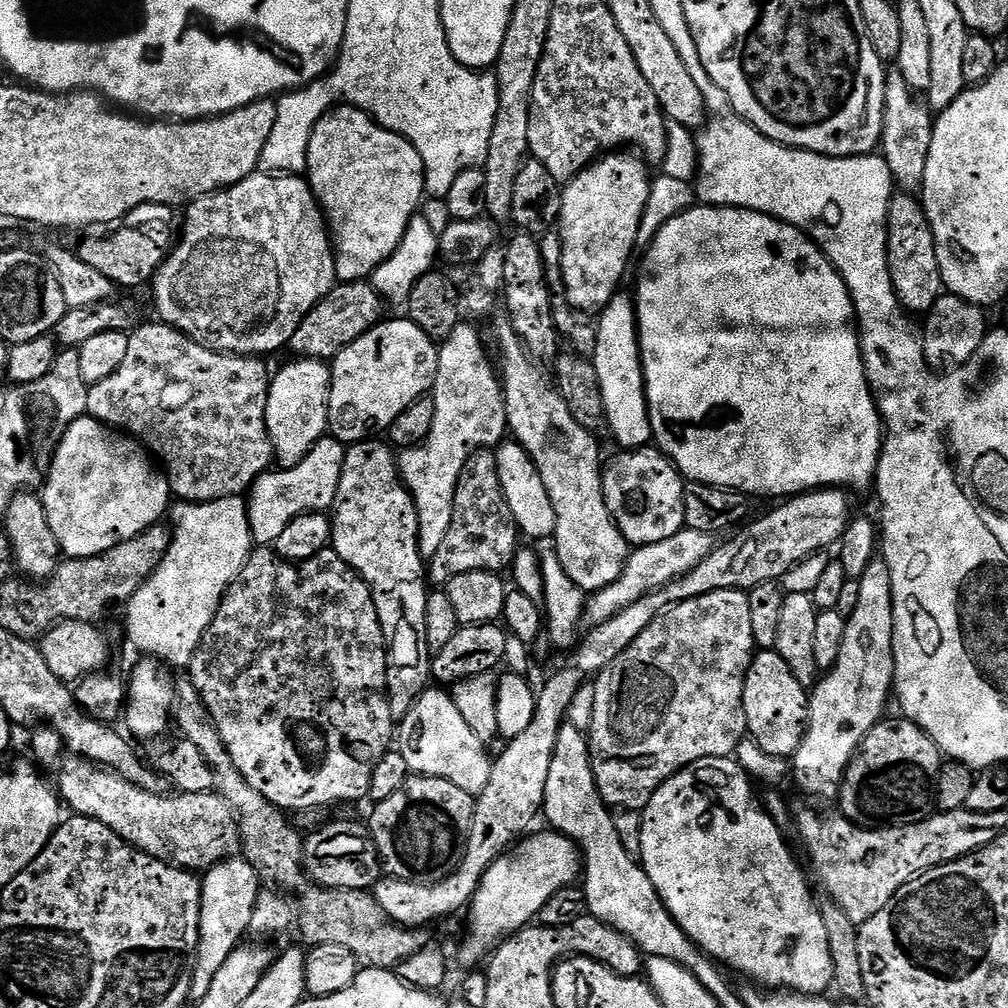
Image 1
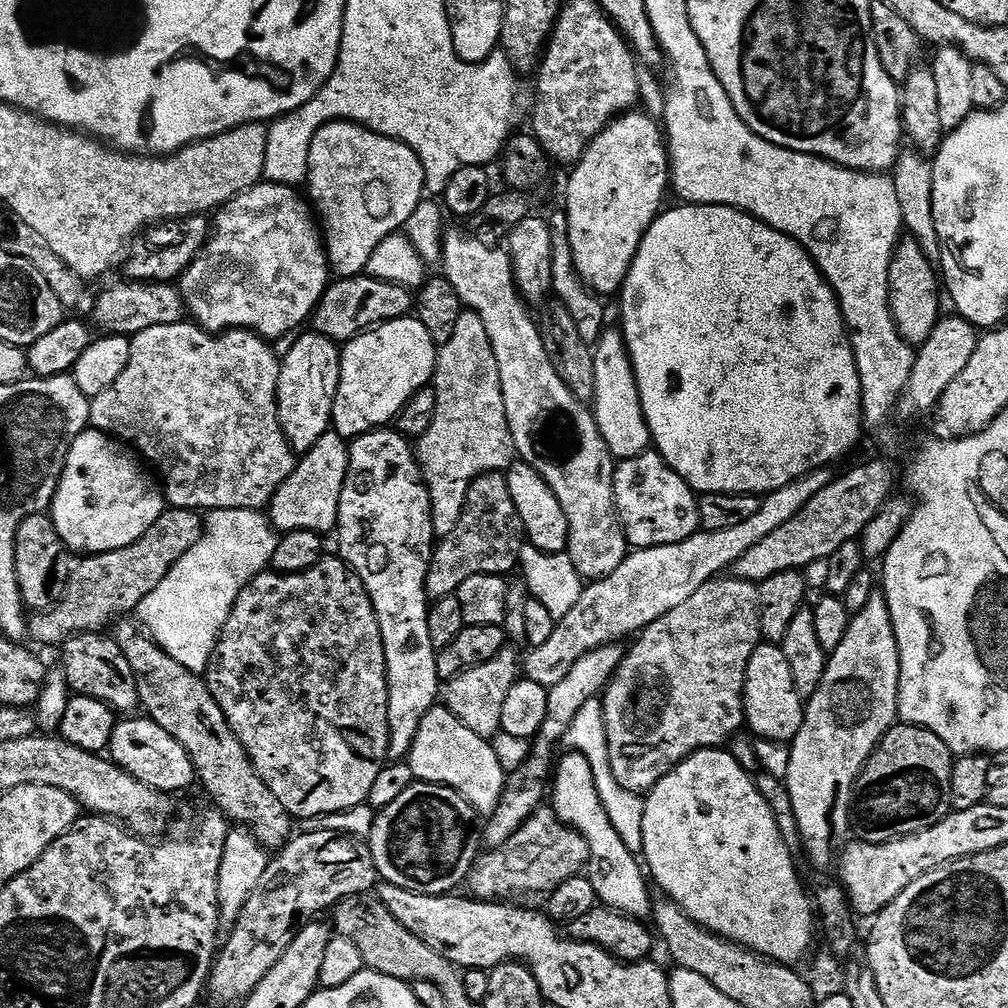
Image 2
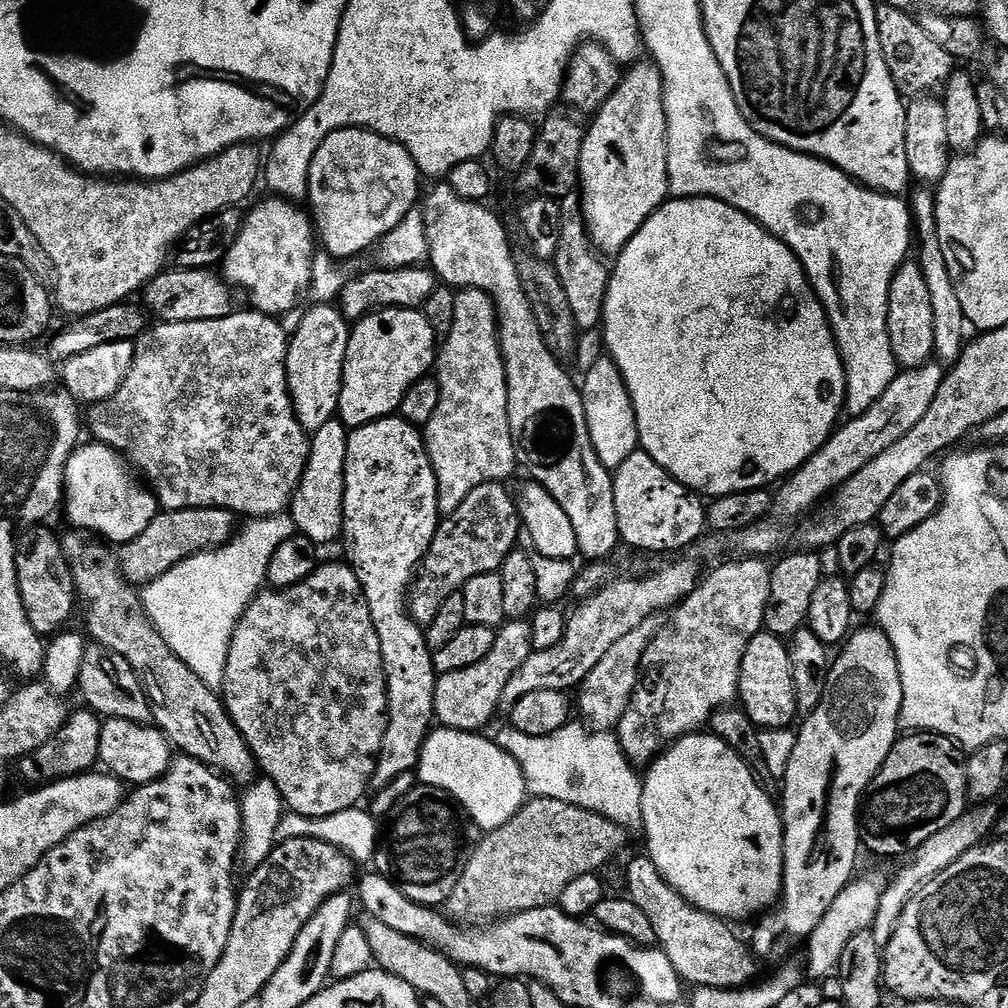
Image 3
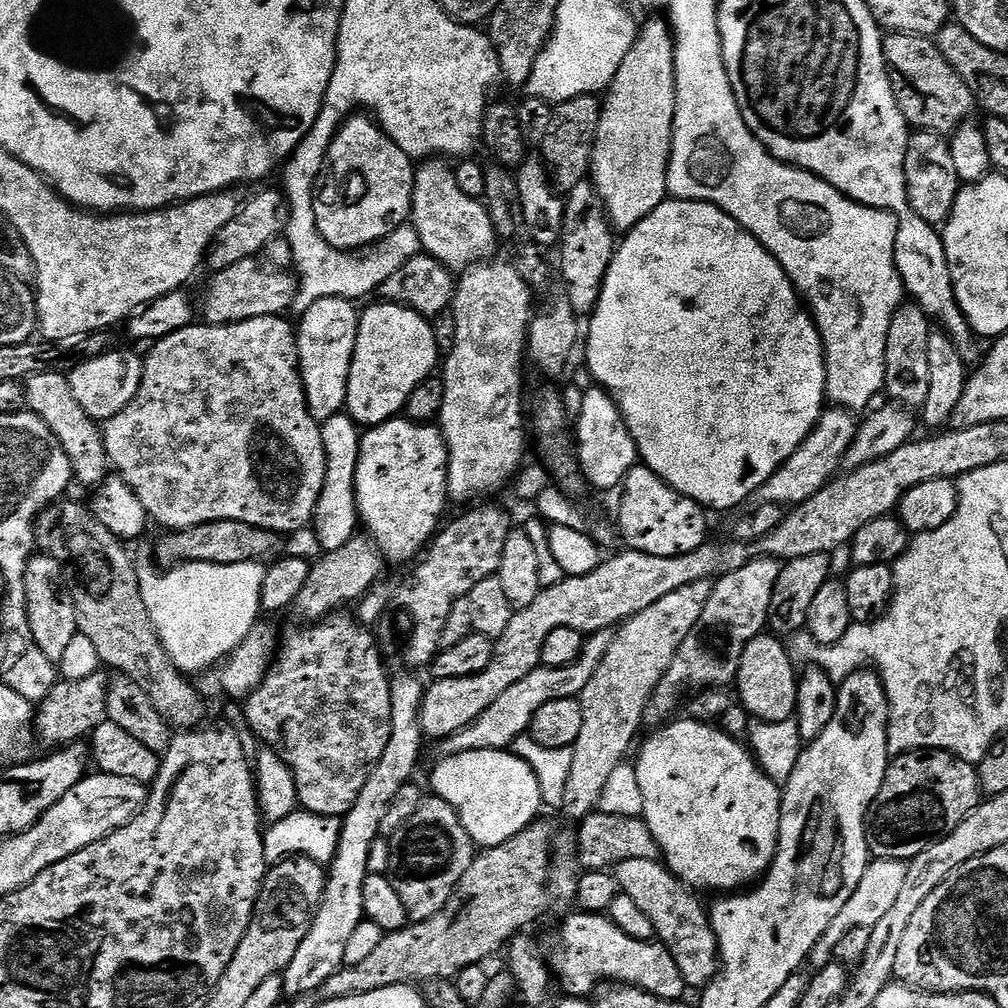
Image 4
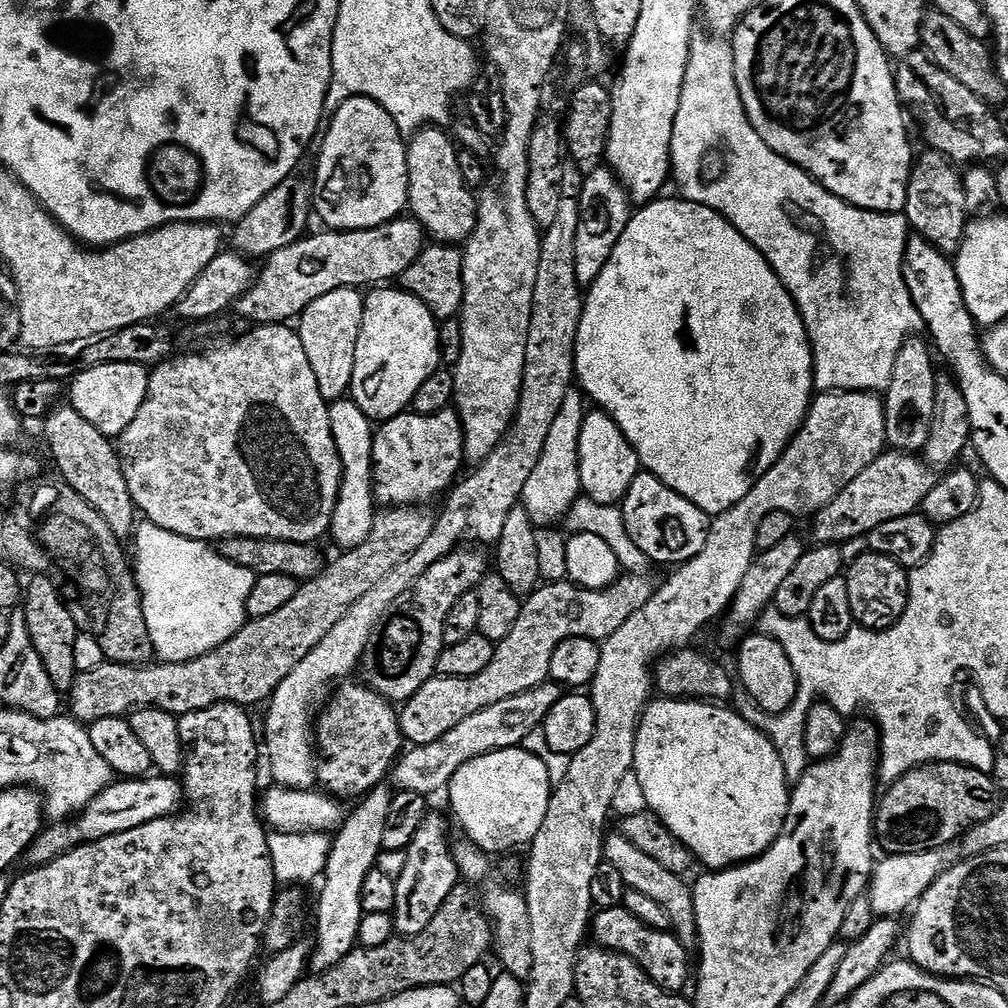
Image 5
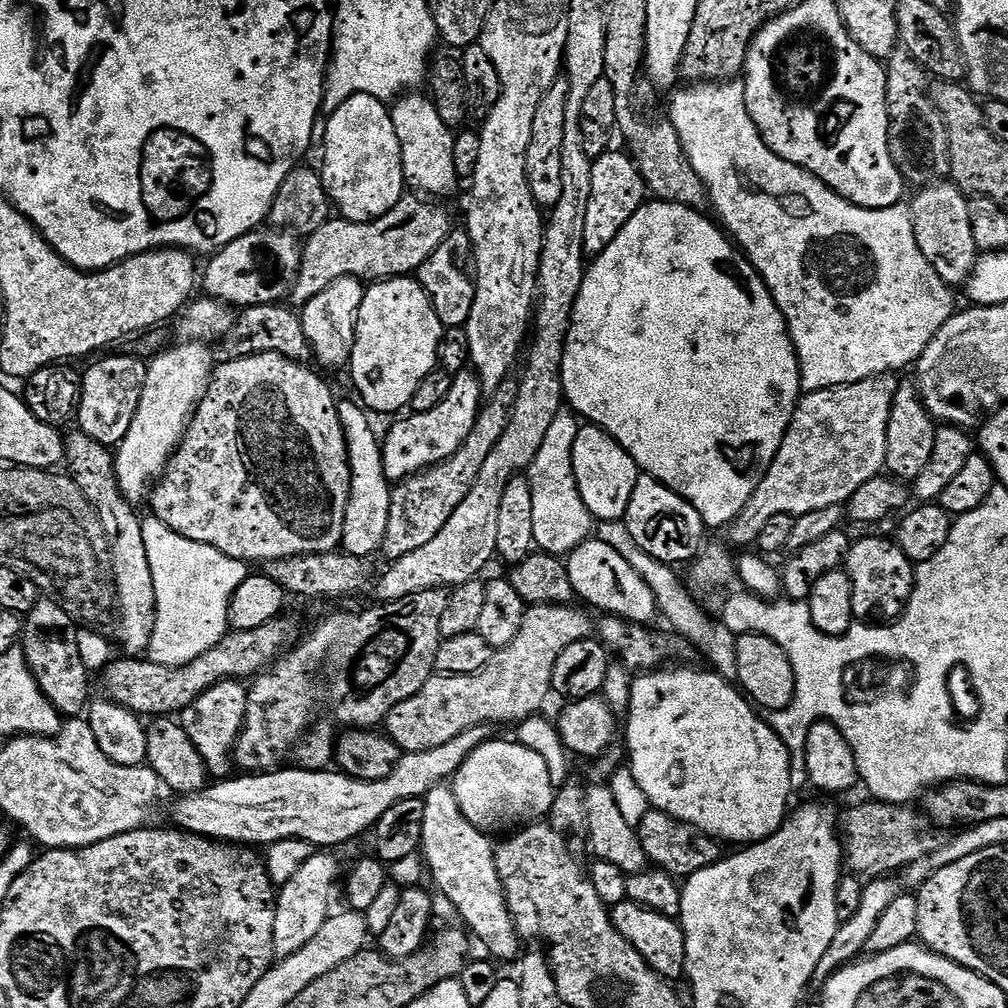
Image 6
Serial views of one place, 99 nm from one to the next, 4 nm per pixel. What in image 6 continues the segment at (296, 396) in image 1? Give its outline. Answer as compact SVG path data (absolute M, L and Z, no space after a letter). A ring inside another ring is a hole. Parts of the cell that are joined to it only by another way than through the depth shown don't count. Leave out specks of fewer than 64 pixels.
M344 276L338 282L326 286L322 294L318 294L309 304L303 305L300 312L302 330L306 330L306 338L312 347L315 363L324 368L347 369L352 363L352 351L356 341L356 323L358 310L362 306L365 285L353 276Z

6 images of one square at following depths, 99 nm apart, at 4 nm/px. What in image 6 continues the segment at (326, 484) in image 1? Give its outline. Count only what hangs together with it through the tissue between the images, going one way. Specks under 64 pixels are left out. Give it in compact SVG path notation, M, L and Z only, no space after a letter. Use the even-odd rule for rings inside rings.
M343 399L338 404L350 466L350 498L346 502L346 522L342 522L342 548L350 556L369 558L368 556L374 555L375 552L379 553L384 546L386 522L390 522L390 498L393 485L386 478L386 470L382 466L382 440L378 432L376 436L375 430L372 429L373 417L359 403L356 404Z

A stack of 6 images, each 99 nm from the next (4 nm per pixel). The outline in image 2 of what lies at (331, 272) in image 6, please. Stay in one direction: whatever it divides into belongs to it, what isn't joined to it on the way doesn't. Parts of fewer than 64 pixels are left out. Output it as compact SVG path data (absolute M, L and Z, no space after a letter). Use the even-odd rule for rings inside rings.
M125 279L124 284L112 284L96 300L91 323L101 333L134 337L150 326L170 326L185 319L186 309L179 287L172 282L145 282Z

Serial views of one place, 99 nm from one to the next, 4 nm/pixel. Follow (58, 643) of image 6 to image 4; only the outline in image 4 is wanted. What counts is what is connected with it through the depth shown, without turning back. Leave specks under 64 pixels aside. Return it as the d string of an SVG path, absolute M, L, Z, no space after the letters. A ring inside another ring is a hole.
M33 554L26 566L26 610L30 618L30 634L38 642L38 650L54 662L59 662L67 644L78 635L76 607L66 583L64 565L47 554Z

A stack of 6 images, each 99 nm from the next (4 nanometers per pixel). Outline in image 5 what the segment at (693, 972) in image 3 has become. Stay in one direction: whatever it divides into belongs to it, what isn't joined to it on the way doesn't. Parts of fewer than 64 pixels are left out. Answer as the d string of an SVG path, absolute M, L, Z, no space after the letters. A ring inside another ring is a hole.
M623 834L605 835L604 860L618 869L618 874L622 874L622 882L626 882L628 890L638 890L638 894L646 894L653 902L658 902L662 910L666 910L666 915L672 923L671 931L684 949L692 950L697 947L692 889L684 876L666 870L666 866L654 862L654 858L642 854L642 850L638 850L638 846L634 846L634 842L627 840Z

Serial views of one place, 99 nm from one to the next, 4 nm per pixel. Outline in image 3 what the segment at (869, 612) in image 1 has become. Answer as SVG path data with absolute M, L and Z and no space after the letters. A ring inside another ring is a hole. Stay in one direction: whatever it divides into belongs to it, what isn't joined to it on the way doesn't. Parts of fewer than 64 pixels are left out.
M857 627L843 641L839 649L840 657L831 661L822 702L818 702L814 711L803 717L804 725L800 733L797 731L794 736L794 754L790 754L790 762L782 781L784 890L778 910L767 913L759 921L761 924L753 930L750 939L750 948L761 961L783 961L793 951L792 940L803 941L807 938L814 926L822 922L822 914L830 910L834 898L838 898L838 894L842 894L844 887L854 879L852 871L856 868L856 855L862 852L862 833L858 819L862 801L902 732L902 678L898 658L884 633L877 627L871 627Z

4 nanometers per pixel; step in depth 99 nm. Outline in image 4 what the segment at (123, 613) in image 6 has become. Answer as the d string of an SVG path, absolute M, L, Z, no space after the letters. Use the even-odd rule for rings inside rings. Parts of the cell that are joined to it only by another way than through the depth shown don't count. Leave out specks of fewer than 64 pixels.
M39 372L29 376L24 384L24 398L27 407L34 414L38 414L54 430L54 438L66 450L66 458L70 460L72 475L75 483L85 484L86 487L95 489L104 483L110 472L104 434L101 425L82 410L78 398L74 398L74 390L70 386L67 375L63 372Z

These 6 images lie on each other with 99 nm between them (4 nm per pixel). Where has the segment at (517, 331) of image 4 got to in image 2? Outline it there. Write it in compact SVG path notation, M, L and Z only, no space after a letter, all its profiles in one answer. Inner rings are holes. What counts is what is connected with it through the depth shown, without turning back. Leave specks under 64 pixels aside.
M461 311L450 342L439 345L434 387L438 398L434 422L430 422L430 430L419 437L414 451L430 494L432 531L437 537L442 537L450 534L454 526L458 526L458 518L462 518L462 506L474 478L478 478L483 472L504 472L517 459L514 438L510 434L510 422L506 418L506 402L502 398L502 378L498 378L498 358L494 358L486 326L476 312Z

